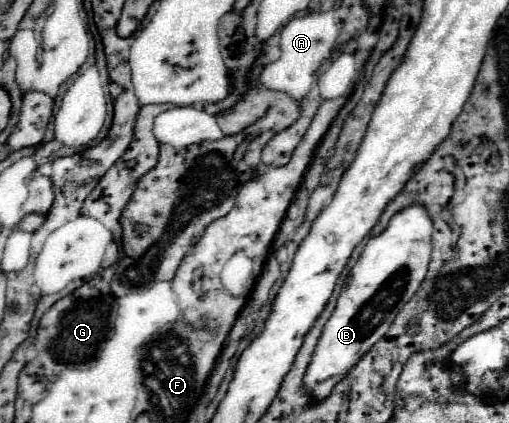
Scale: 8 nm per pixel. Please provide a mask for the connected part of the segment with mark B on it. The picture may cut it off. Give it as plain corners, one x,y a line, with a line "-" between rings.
411,205
397,213
381,235
367,241
339,293
337,307
325,323
309,369
305,371
305,389
311,389
309,395
313,401
325,401
325,397
329,397
337,381
343,381
345,373
349,373
367,349
387,333
399,309
417,293
429,265
431,233
433,223
425,209
421,205

